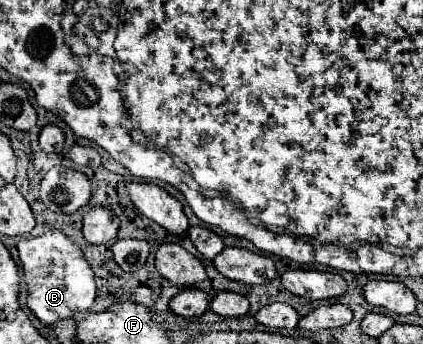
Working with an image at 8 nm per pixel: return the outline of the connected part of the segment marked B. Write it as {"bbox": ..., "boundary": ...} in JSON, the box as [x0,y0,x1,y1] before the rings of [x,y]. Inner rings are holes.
{"bbox":[17,229,95,323],"boundary":[[[51,229],[39,237],[21,237],[17,243],[23,265],[23,279],[27,283],[27,307],[45,323],[73,317],[77,311],[87,311],[95,301],[93,269],[85,263],[83,251],[63,231]]]}

